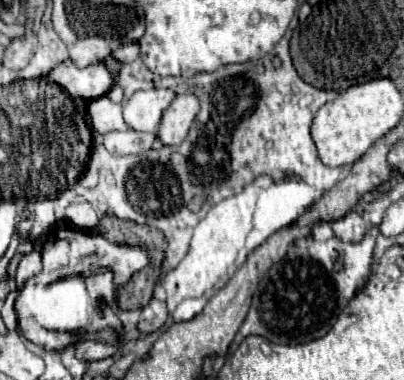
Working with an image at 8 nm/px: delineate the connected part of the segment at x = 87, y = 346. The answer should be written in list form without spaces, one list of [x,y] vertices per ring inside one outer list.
[[[83,340],[79,344],[73,344],[75,355],[78,359],[94,362],[106,357],[112,356],[116,353],[117,347],[115,345],[108,345],[95,340]]]

